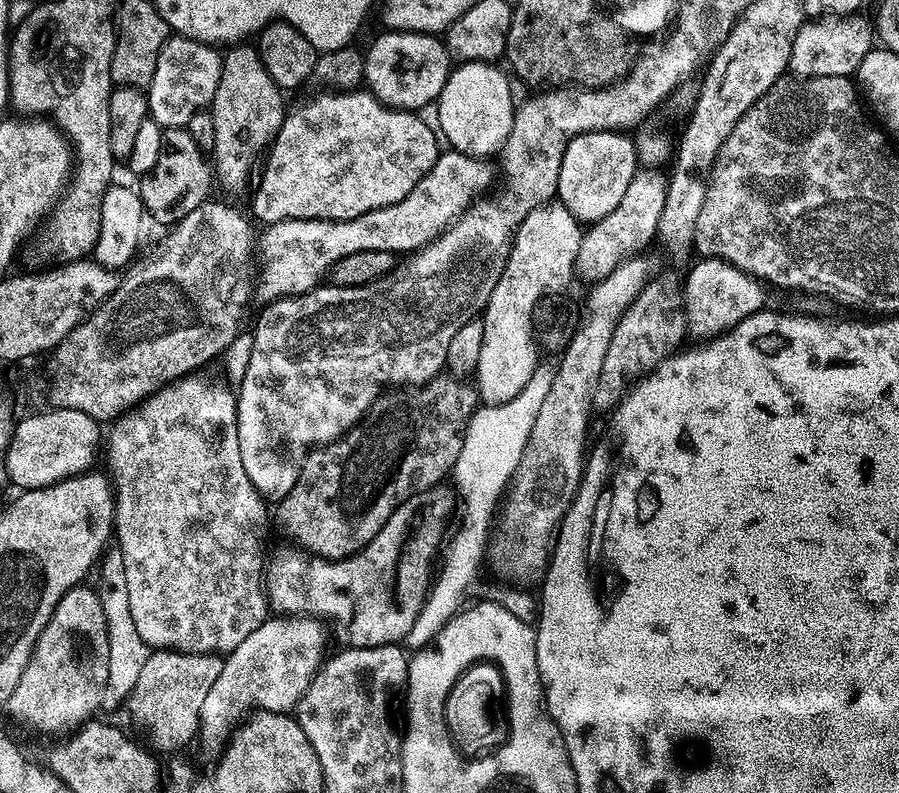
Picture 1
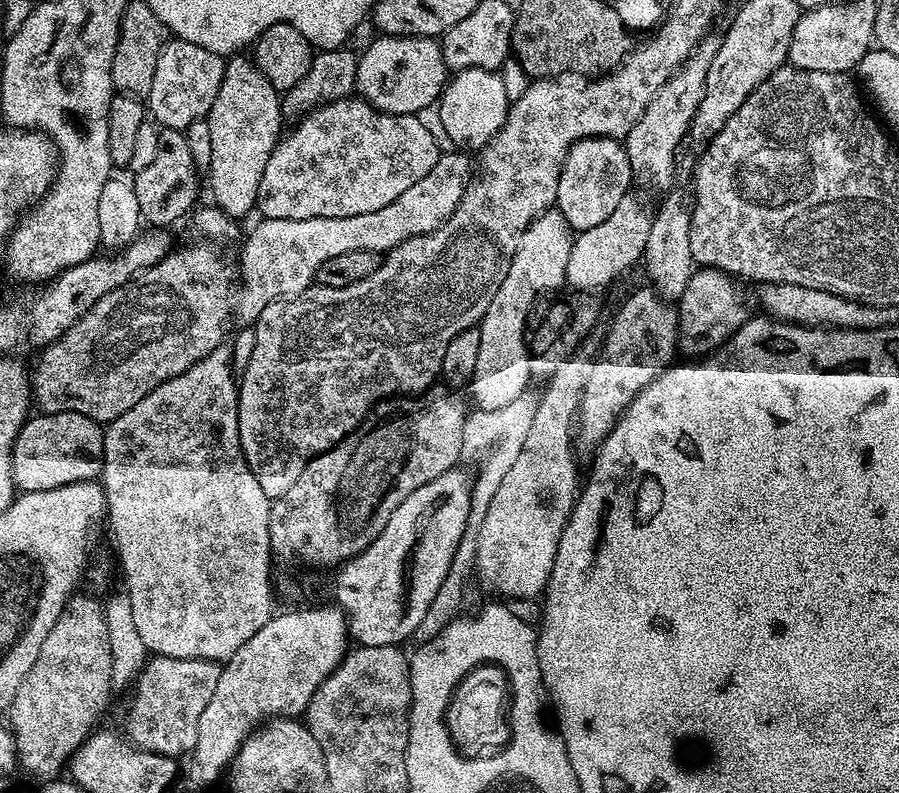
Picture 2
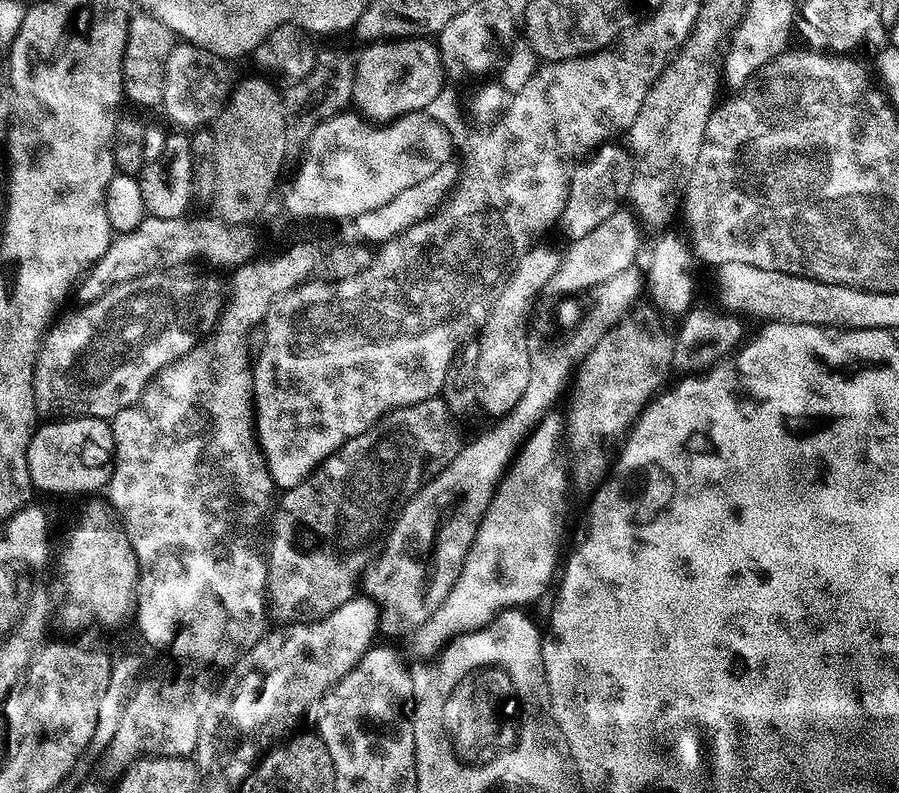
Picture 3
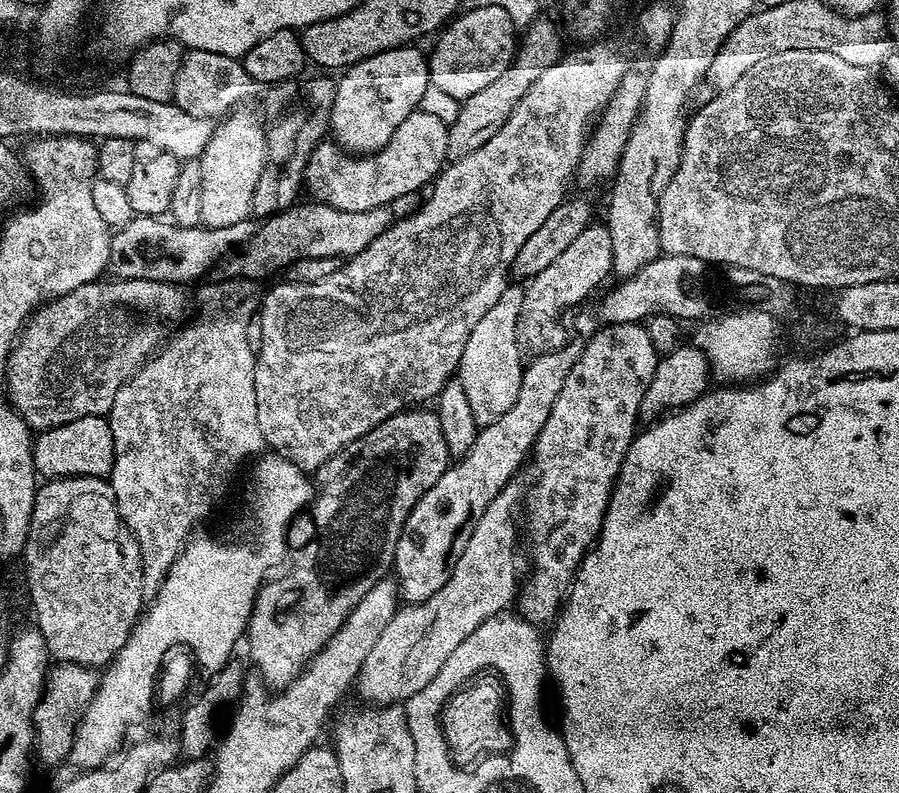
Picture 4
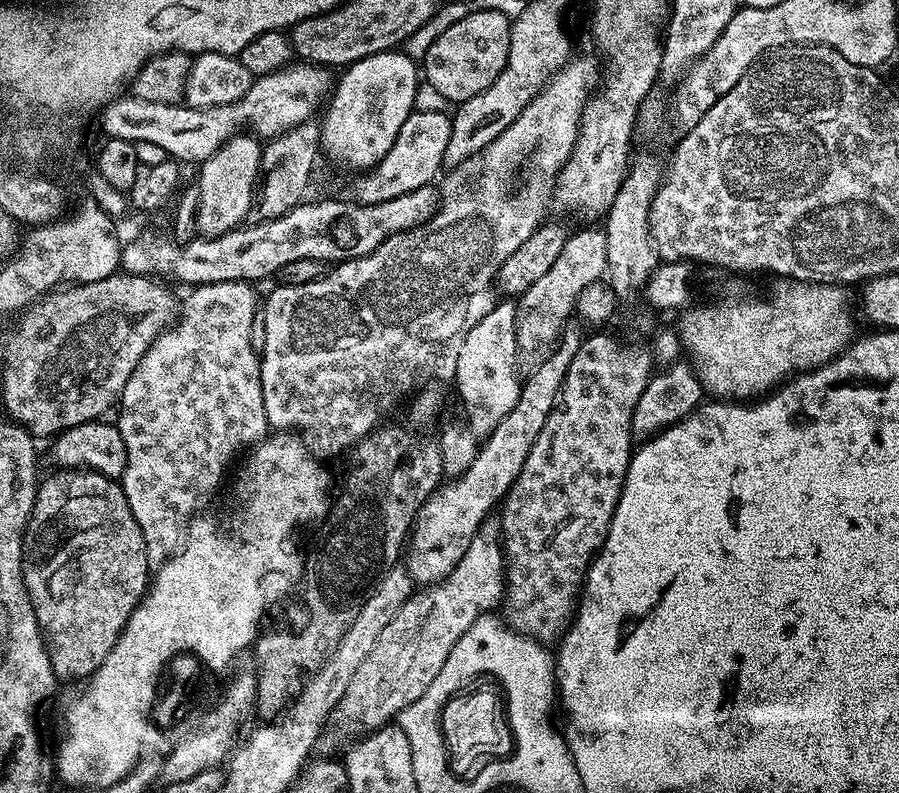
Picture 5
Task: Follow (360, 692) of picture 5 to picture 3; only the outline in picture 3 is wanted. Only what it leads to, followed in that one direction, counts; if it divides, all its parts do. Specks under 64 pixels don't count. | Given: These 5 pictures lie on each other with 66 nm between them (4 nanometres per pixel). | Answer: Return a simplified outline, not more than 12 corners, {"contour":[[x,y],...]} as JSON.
{"contour":[[549,414],[512,458],[462,570],[422,625],[453,636],[557,573],[566,472]]}

